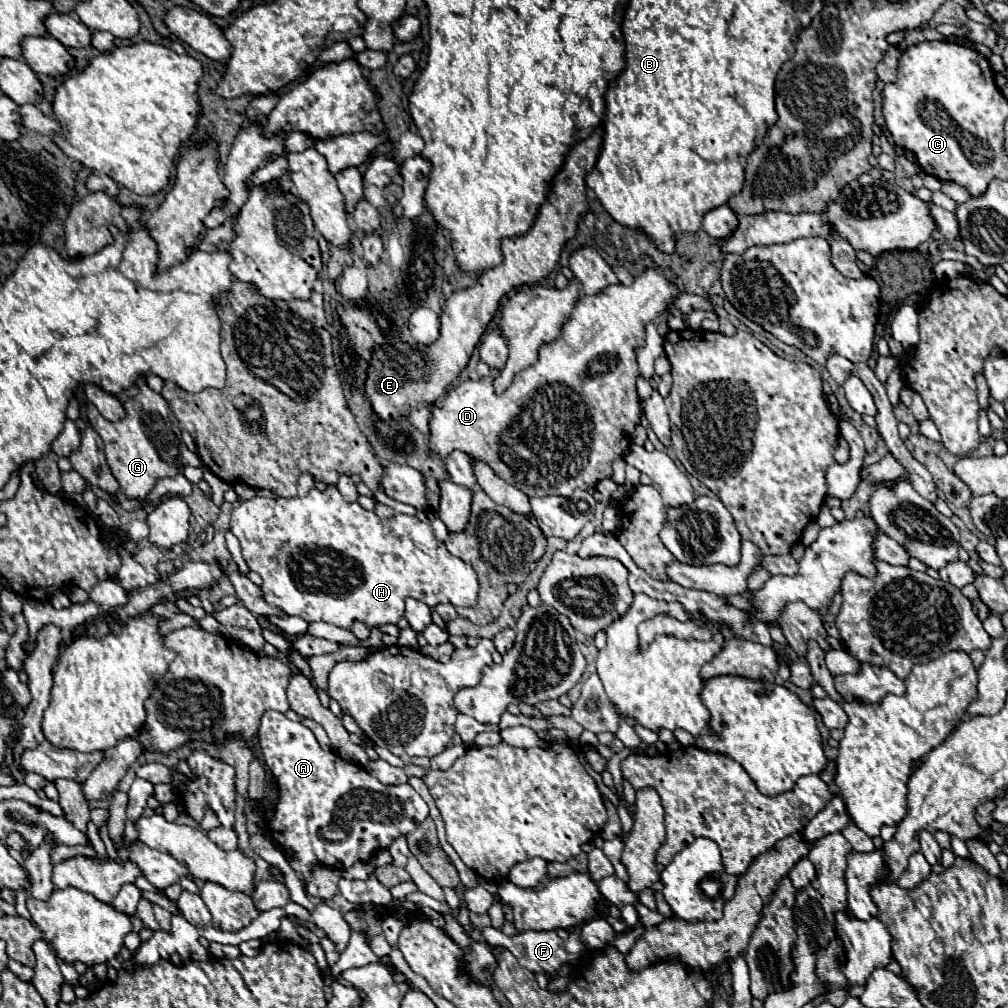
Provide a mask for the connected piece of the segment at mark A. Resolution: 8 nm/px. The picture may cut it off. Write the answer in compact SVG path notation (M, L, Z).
M267 711L261 717L259 747L265 765L273 773L279 789L275 813L267 823L267 829L271 837L273 833L279 835L277 839L283 851L293 851L285 855L287 855L287 863L291 865L291 869L297 873L299 879L301 873L305 871L309 873L317 865L345 871L357 861L369 863L379 853L379 849L387 849L399 835L407 835L415 831L429 817L427 803L419 797L419 793L409 783L381 785L361 765L345 761L333 751L323 751L309 727L297 721L289 721L279 711Z

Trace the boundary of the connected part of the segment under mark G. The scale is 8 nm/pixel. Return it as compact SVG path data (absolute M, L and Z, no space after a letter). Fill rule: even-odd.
M141 385L139 393L125 401L125 411L125 419L111 423L97 411L93 403L87 405L87 419L101 435L111 473L119 481L119 487L127 497L145 497L155 487L157 479L173 477L181 473L185 465L201 465L201 459L183 443L179 423L171 413L169 403L165 403L165 399L149 385Z

